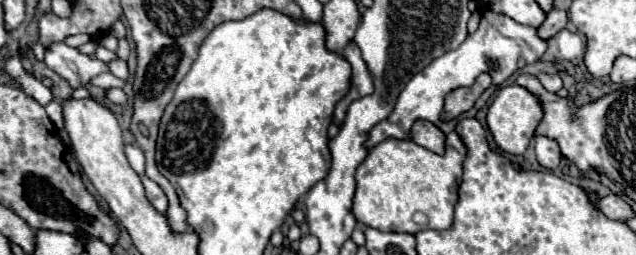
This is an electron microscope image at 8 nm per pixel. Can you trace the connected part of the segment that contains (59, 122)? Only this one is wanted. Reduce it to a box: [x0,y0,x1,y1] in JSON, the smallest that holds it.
[45,102,63,128]

